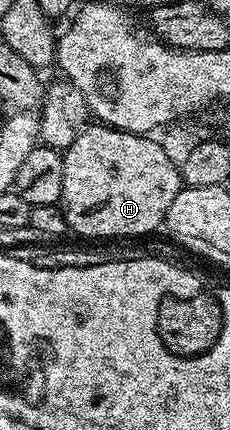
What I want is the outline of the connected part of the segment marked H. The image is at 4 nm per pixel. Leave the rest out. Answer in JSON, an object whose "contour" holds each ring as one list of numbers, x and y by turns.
{"contour":[[93,123,63,151,63,189,59,205,73,233,81,237,103,237,99,239,141,239,164,226,167,207,171,207,175,195,179,195,183,182,178,162,173,162,168,151,153,139,149,135,125,133,111,125]]}

